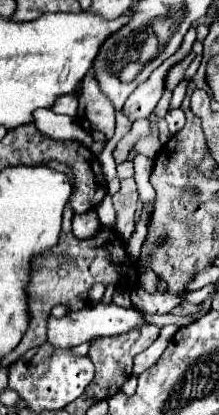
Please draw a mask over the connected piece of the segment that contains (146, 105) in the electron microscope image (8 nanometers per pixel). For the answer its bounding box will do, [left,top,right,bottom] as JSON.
[124,34,192,120]

